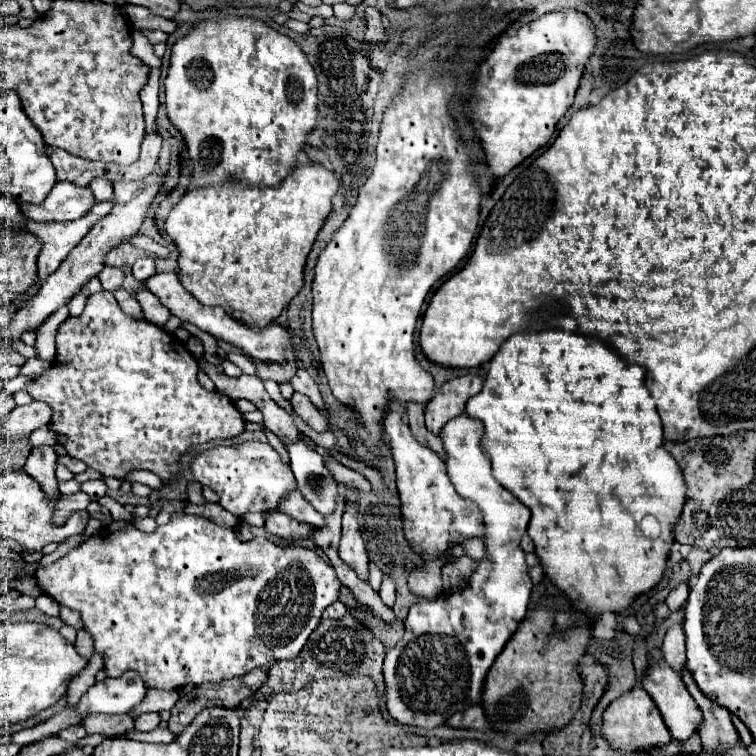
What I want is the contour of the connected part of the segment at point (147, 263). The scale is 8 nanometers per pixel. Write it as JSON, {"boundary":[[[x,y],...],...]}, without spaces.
{"boundary":[[[140,258],[132,266],[132,274],[138,282],[146,282],[150,276],[156,274],[156,264],[152,258]]]}

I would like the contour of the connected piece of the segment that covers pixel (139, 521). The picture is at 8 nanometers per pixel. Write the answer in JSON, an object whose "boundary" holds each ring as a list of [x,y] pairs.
{"boundary":[[[134,516],[134,518],[132,518],[132,524],[134,524],[136,528],[140,528],[140,530],[144,530],[144,532],[154,532],[154,530],[156,530],[156,520],[150,518],[150,516],[144,516],[144,518]]]}

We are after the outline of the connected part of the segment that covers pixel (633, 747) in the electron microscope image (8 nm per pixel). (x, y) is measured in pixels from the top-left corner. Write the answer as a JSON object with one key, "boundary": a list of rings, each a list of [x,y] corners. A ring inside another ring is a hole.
{"boundary":[[[634,686],[630,692],[618,696],[604,712],[604,724],[602,724],[602,734],[608,738],[614,748],[620,748],[624,752],[638,752],[638,750],[648,750],[652,746],[668,744],[672,740],[662,714],[658,712],[654,700],[648,696],[648,692],[642,686]]]}

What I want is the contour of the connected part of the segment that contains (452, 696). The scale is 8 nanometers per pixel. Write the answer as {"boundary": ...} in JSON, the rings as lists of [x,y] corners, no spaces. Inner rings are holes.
{"boundary":[[[460,414],[454,420],[448,420],[448,424],[442,428],[438,436],[446,448],[444,464],[456,492],[462,498],[474,502],[482,512],[482,528],[484,528],[482,542],[486,548],[486,558],[478,562],[476,570],[468,580],[468,586],[464,586],[462,590],[440,596],[436,602],[414,604],[408,612],[408,618],[404,620],[406,632],[402,640],[394,648],[390,648],[384,656],[384,684],[386,684],[388,712],[394,720],[420,728],[436,728],[444,724],[454,712],[480,704],[482,698],[478,696],[482,696],[486,674],[494,664],[496,656],[510,640],[510,636],[518,630],[520,622],[526,618],[532,594],[532,580],[528,574],[528,564],[524,560],[526,554],[520,548],[520,538],[524,536],[530,522],[530,510],[506,488],[502,488],[492,476],[490,462],[480,448],[482,420],[474,420],[468,414]]]}

